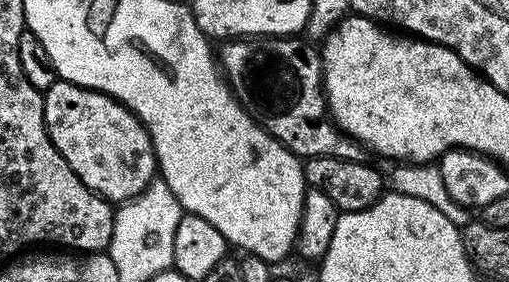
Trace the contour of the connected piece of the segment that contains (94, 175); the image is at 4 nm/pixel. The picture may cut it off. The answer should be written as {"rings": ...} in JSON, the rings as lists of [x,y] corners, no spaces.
{"rings":[[[59,79],[51,87],[43,90],[43,94],[44,122],[50,139],[62,155],[62,159],[66,159],[70,167],[74,167],[74,175],[78,175],[78,179],[82,179],[82,183],[86,183],[90,191],[110,202],[123,203],[139,195],[157,176],[156,152],[150,135],[143,123],[121,101],[116,101],[113,97],[107,97],[104,93],[93,89],[84,89],[81,85]]]}

